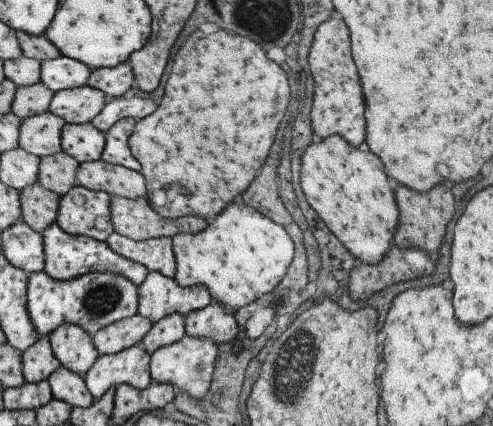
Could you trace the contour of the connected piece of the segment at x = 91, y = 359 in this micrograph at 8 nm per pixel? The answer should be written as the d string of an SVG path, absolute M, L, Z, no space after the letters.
M61 324L47 336L60 365L82 376L91 369L100 355L92 336L80 325Z

